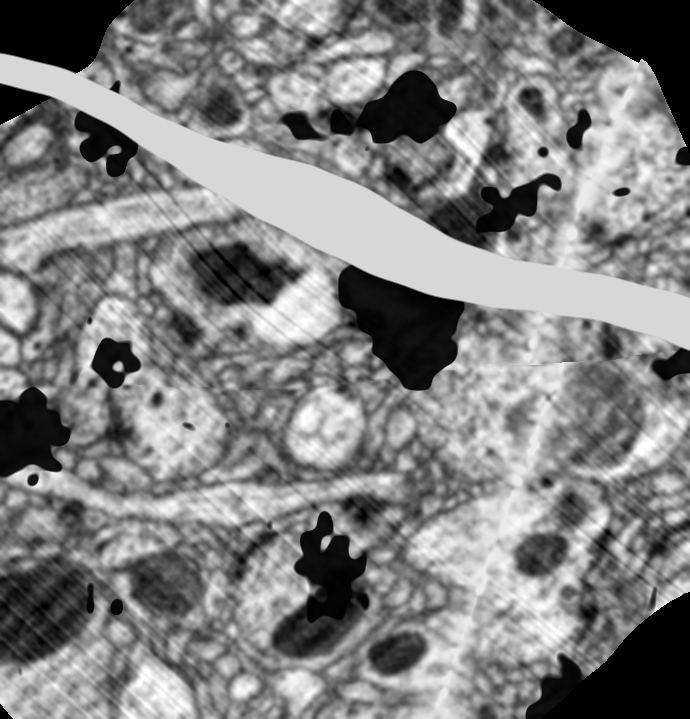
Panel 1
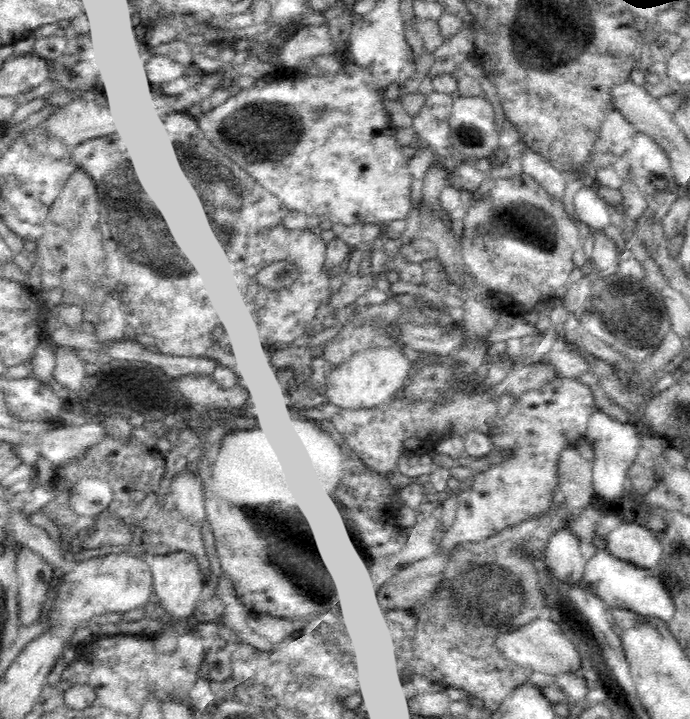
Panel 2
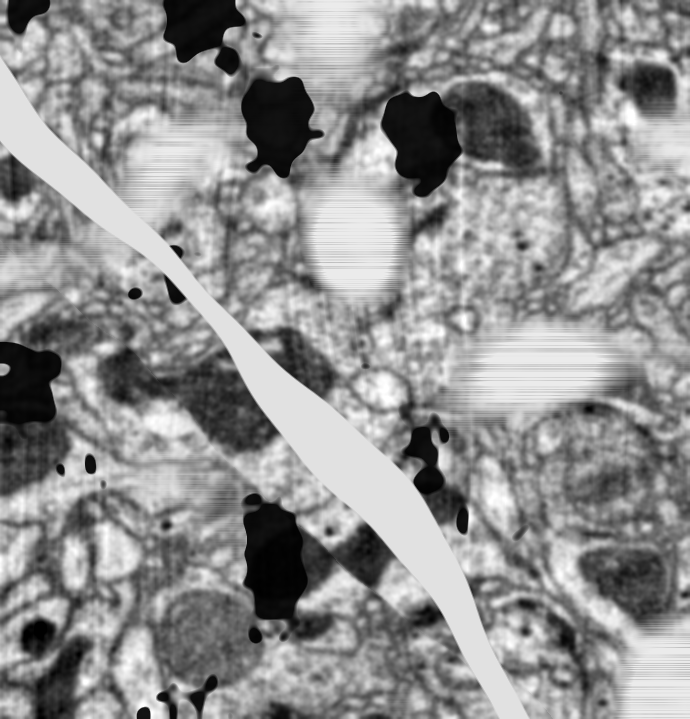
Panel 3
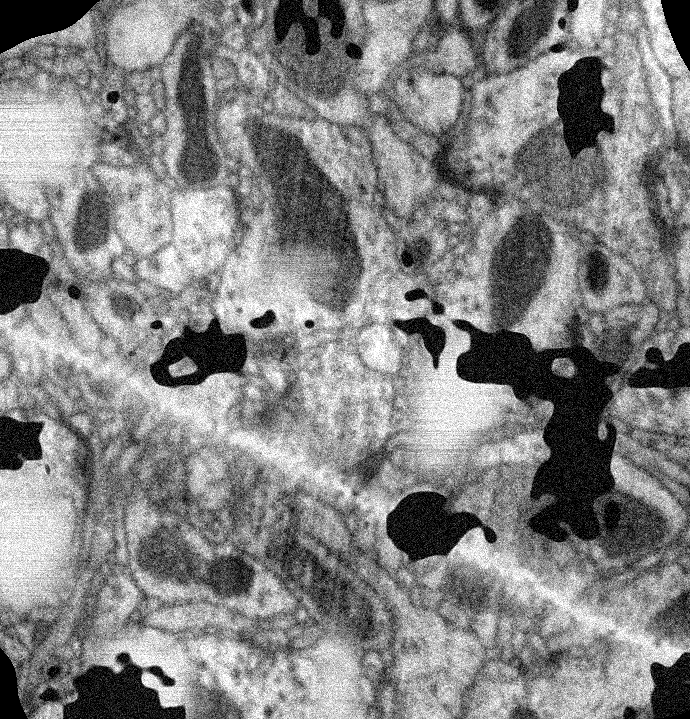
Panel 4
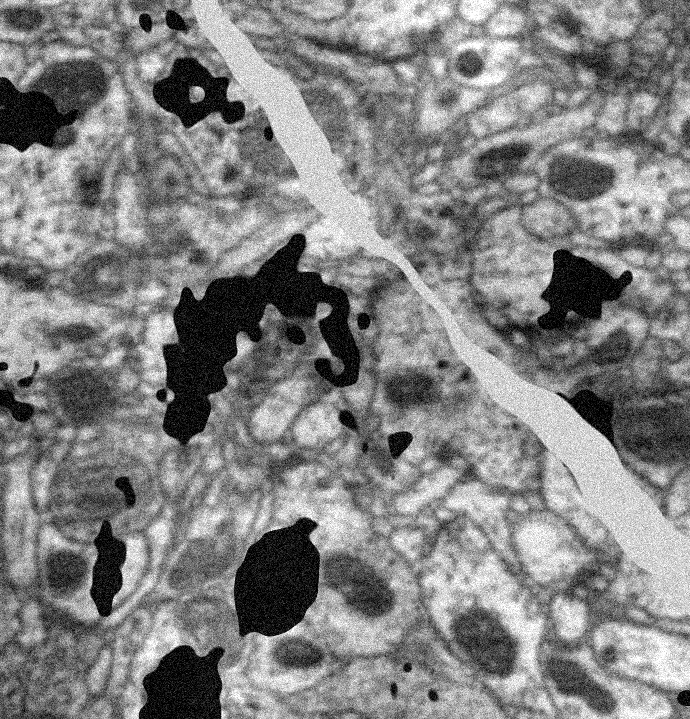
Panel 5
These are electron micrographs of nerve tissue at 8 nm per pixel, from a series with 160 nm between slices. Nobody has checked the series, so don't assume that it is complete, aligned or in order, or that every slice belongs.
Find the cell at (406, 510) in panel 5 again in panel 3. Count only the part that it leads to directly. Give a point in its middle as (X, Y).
(17, 460)

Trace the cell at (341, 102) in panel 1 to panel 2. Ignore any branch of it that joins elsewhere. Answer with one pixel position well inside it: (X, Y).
(116, 584)

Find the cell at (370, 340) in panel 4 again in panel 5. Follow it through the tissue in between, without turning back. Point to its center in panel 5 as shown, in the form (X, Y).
(319, 424)

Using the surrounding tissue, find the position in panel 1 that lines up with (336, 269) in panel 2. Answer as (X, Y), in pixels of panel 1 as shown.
(422, 467)

